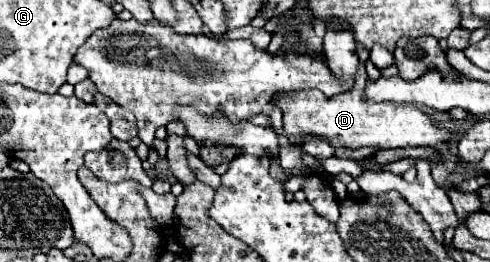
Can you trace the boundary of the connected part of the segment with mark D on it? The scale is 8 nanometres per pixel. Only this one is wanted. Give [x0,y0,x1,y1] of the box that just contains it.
[271,75,451,149]

